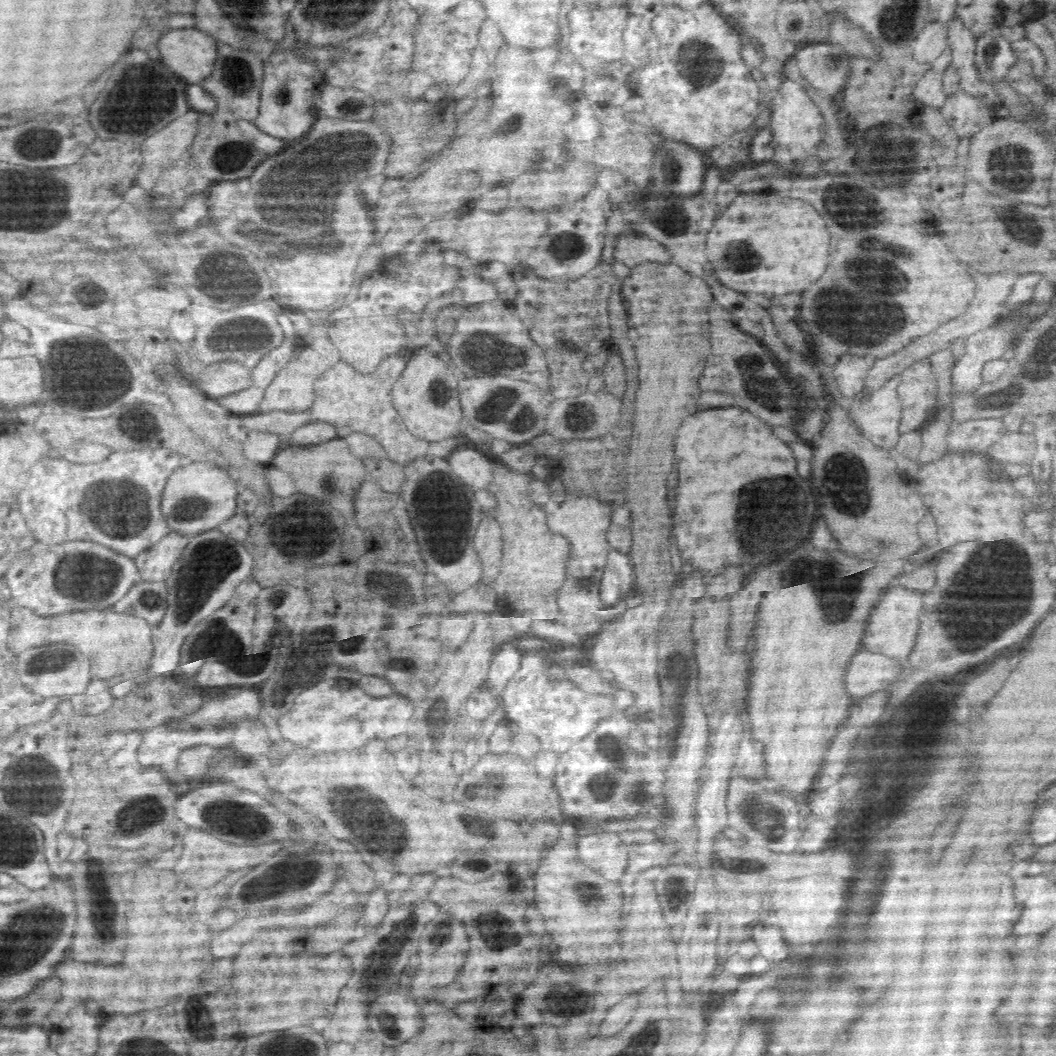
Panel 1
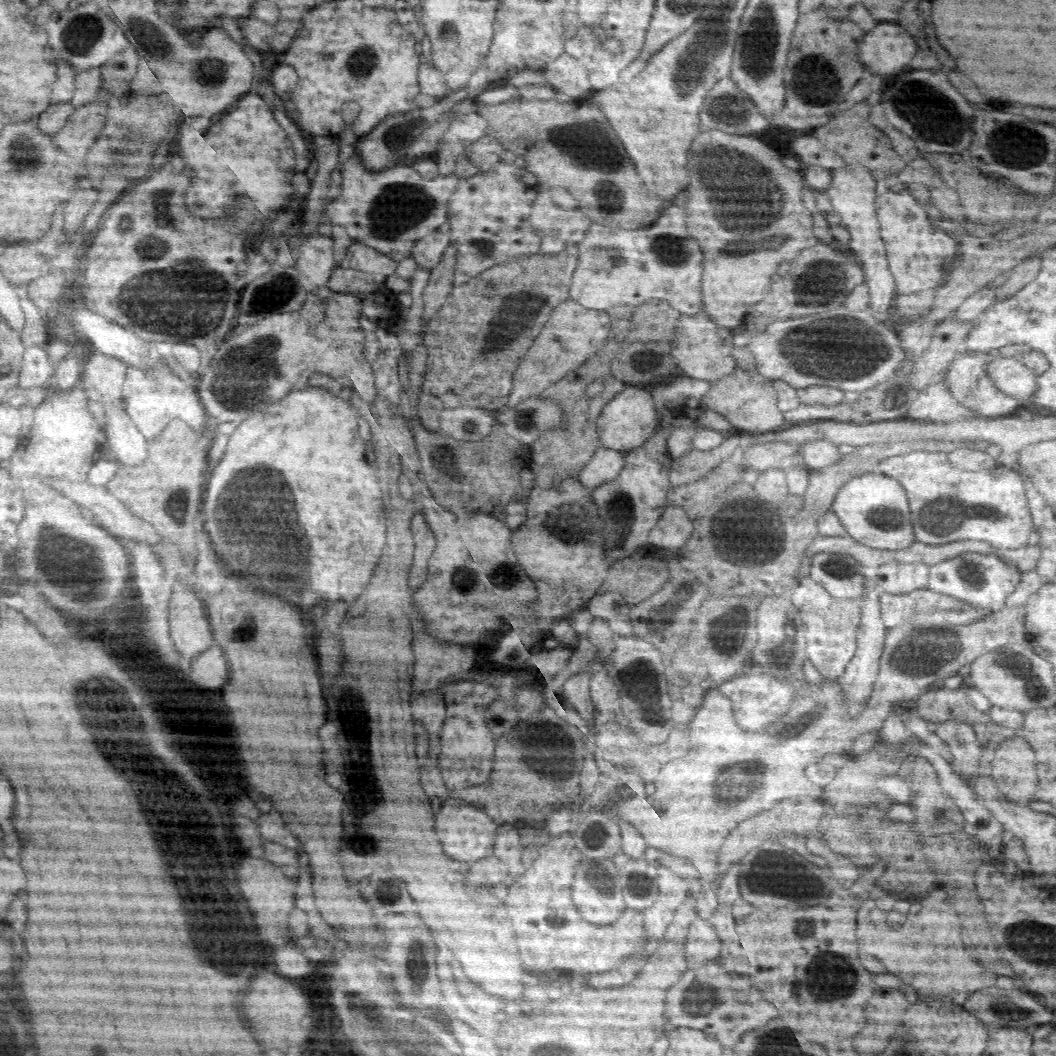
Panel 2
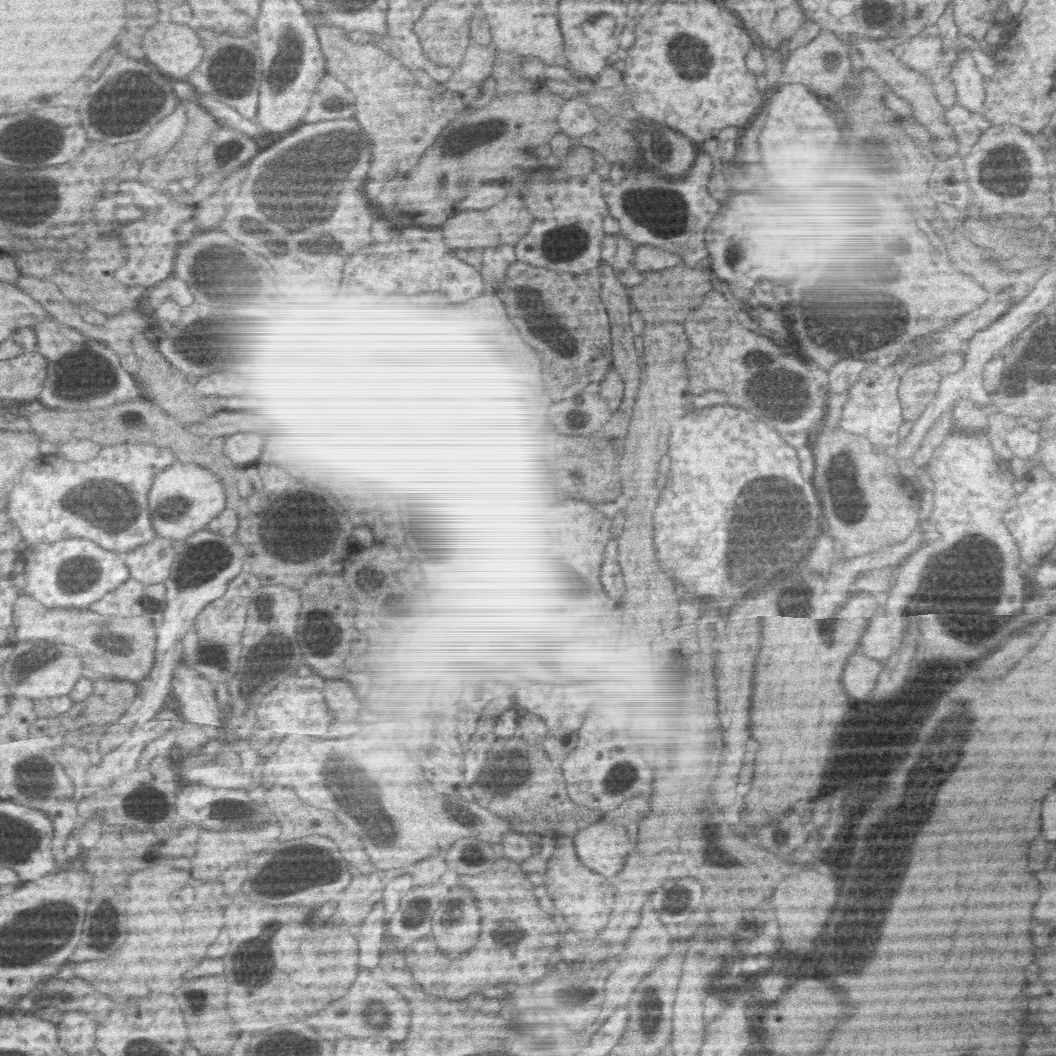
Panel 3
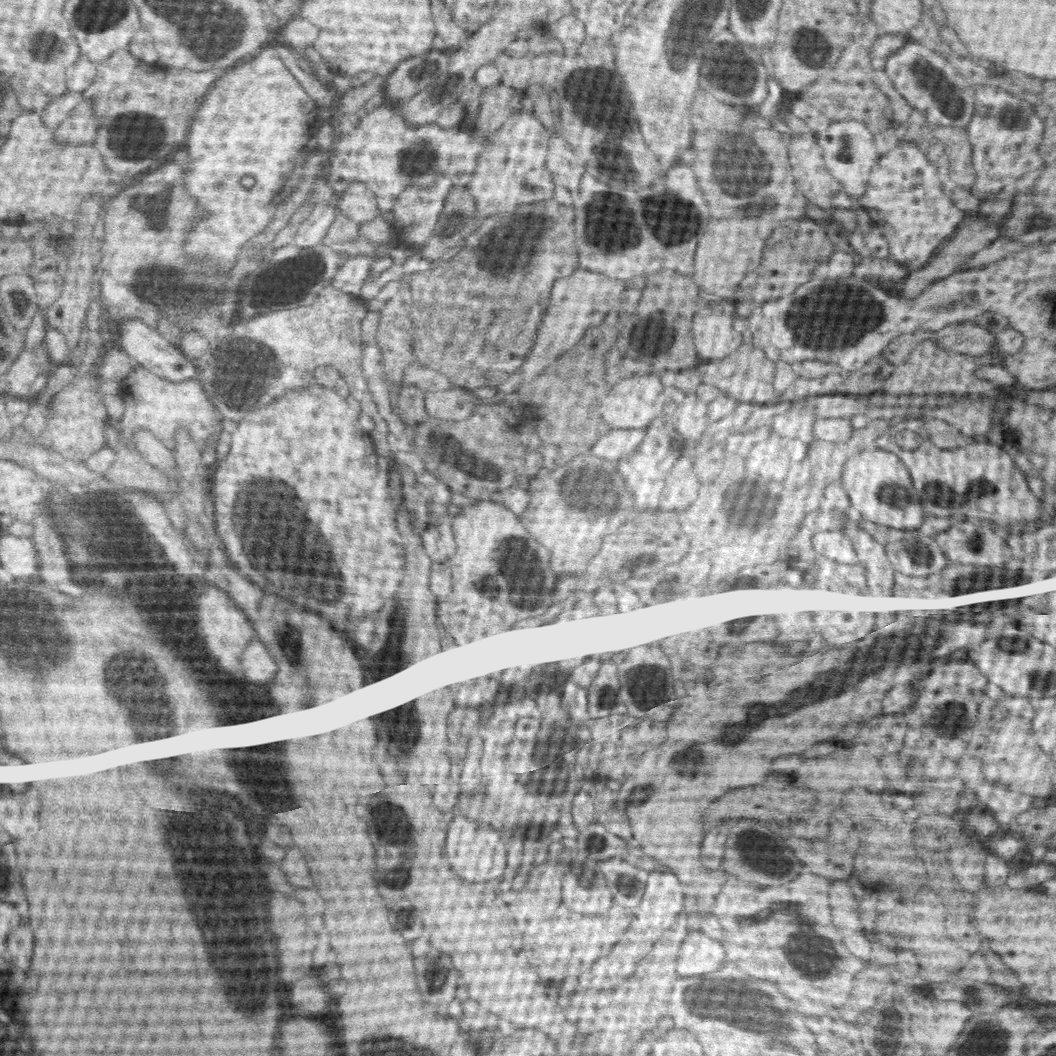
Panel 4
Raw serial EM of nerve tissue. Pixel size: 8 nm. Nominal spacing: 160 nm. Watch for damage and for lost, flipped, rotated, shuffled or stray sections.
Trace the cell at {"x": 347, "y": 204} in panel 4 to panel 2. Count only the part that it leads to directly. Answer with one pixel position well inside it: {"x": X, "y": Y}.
{"x": 359, "y": 257}

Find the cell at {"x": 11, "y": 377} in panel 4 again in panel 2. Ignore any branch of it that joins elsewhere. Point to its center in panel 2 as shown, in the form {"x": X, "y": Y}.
{"x": 36, "y": 368}

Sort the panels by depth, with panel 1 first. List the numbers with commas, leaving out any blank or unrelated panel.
1, 3, 2, 4

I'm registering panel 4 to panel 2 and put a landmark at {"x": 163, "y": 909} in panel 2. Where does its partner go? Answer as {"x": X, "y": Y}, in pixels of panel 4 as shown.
{"x": 179, "y": 957}

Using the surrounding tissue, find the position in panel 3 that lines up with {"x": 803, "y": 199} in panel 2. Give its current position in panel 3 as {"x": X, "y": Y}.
{"x": 244, "y": 189}

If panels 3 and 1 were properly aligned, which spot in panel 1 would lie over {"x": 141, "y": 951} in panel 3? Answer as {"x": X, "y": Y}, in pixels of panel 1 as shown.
{"x": 137, "y": 952}

